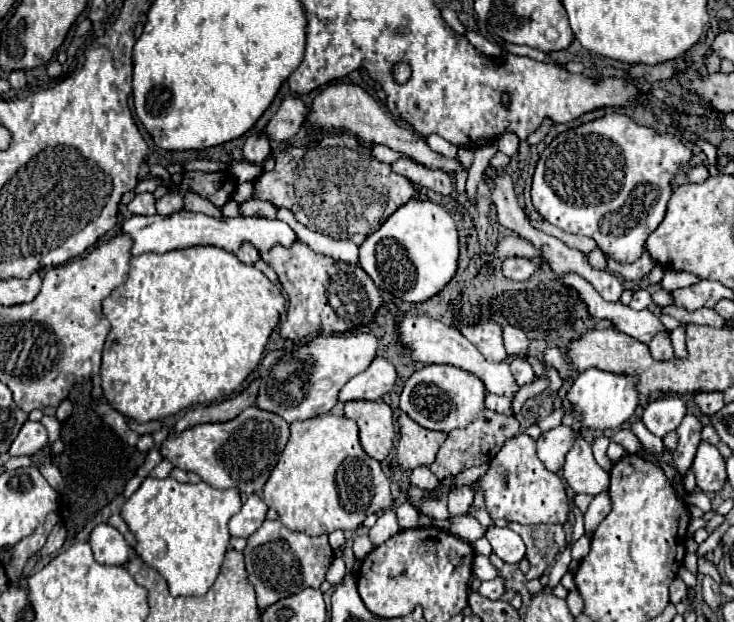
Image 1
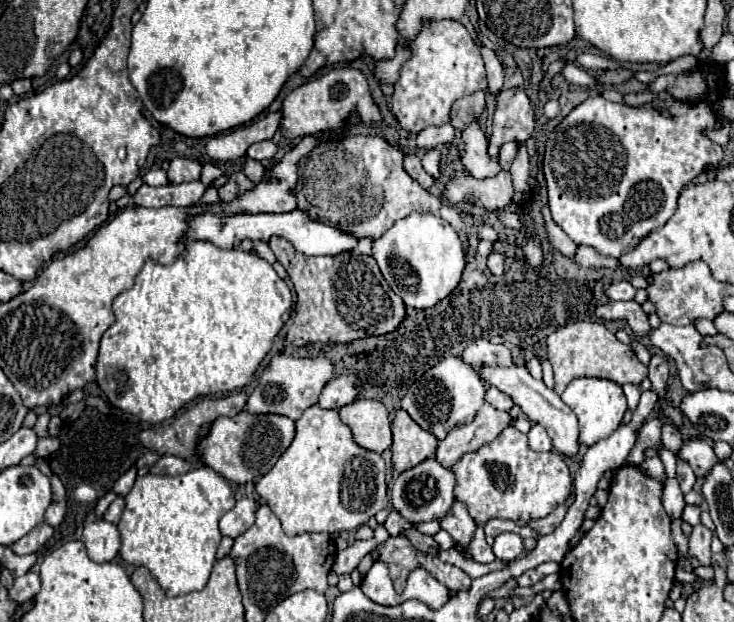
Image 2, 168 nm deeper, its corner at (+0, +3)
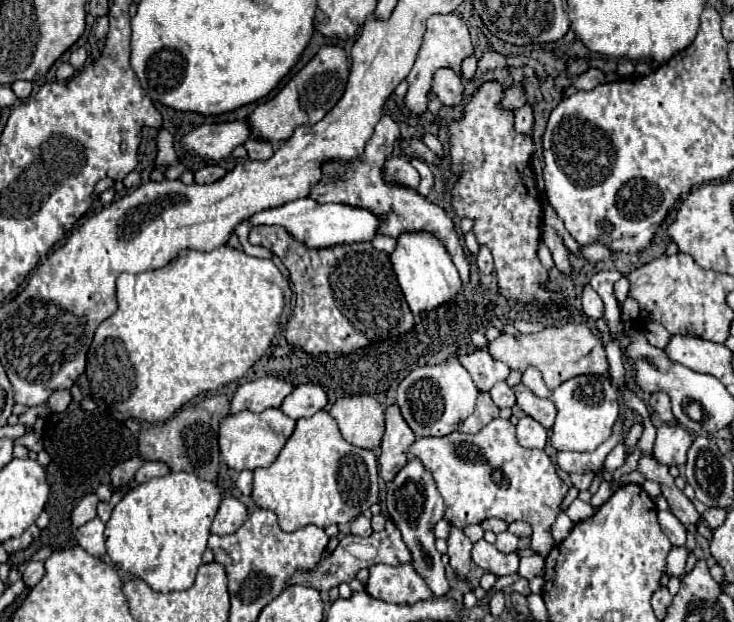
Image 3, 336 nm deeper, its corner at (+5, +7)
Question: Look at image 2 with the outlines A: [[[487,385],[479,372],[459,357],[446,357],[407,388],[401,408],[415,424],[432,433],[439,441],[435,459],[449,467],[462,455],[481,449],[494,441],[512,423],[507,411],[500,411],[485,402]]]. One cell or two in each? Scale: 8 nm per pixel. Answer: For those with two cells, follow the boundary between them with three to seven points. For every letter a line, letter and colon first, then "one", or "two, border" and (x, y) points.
A: two, border (485, 402), (478, 409), (472, 420), (459, 424), (439, 442)

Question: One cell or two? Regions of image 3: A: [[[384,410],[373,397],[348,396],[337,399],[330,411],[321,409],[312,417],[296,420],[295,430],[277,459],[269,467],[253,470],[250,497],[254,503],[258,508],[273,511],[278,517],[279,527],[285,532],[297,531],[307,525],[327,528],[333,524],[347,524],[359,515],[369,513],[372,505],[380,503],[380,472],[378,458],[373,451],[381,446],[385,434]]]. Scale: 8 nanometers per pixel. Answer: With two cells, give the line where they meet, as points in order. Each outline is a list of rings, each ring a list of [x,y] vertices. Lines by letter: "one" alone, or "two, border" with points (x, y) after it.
A: two, border (327, 412), (338, 426), (340, 434), (348, 442), (355, 446), (373, 450)

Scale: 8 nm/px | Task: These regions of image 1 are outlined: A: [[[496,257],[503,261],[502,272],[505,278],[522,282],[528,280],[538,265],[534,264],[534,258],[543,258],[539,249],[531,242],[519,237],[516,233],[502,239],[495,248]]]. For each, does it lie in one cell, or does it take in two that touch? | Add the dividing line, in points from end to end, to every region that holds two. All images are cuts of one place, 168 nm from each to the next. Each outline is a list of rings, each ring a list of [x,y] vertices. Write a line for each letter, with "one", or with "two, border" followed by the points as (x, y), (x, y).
A: two, border (531, 260), (528, 257), (510, 256), (503, 261)

